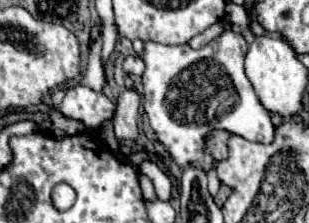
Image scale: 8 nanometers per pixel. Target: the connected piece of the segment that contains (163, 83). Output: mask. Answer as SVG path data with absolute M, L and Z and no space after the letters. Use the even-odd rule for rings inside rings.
M225 30L199 50L193 50L189 44L165 46L145 42L141 56L147 66L143 74L143 108L159 142L181 168L195 164L209 170L213 158L205 150L205 134L211 130L227 130L249 142L271 144L275 128L243 72L245 54L247 42L233 30ZM219 104L221 110L217 110Z

